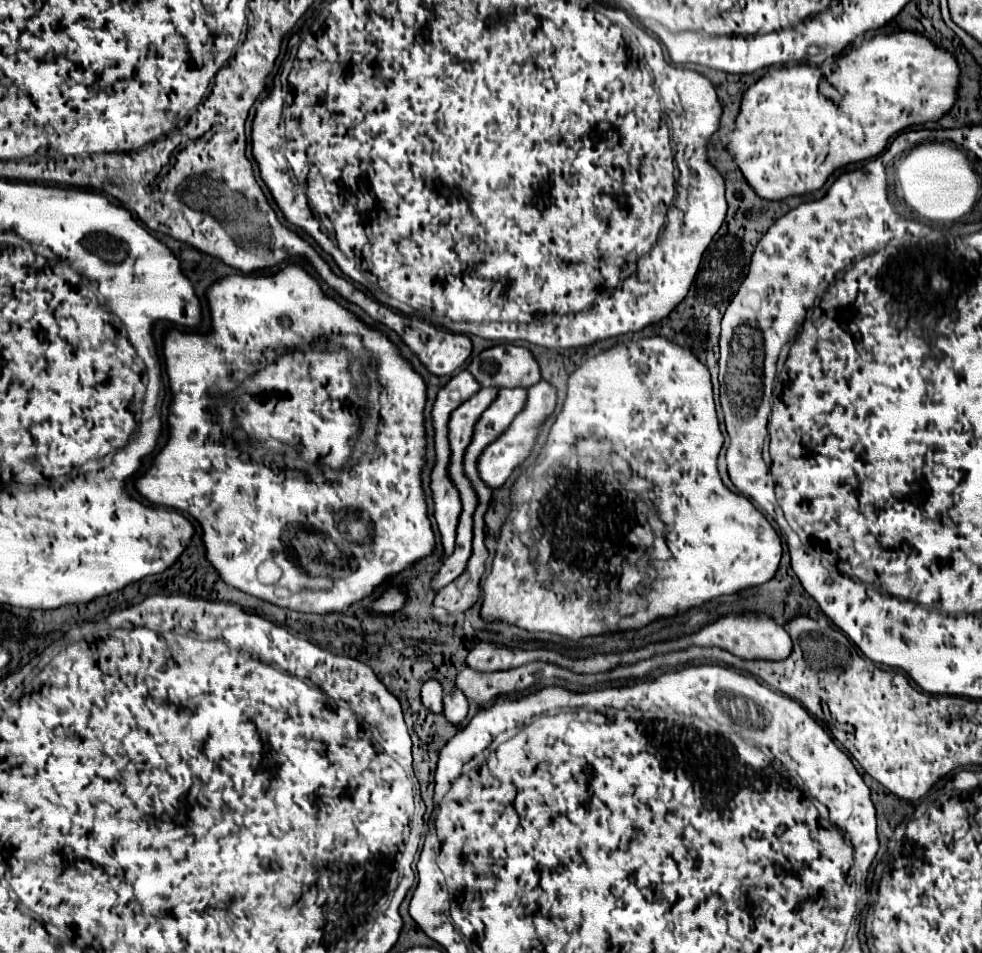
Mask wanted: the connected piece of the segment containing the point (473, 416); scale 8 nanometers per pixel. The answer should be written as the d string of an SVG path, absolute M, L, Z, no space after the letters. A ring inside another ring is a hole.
M484 387L474 397L464 401L464 405L460 405L452 413L450 425L448 425L450 427L450 447L452 449L458 449L458 451L468 449L468 445L472 443L474 427L476 427L480 415L484 413L484 409L488 409L488 405L492 405L498 391L500 391L498 387Z

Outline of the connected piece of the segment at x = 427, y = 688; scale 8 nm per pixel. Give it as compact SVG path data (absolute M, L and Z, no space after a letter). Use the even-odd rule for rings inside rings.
M428 679L422 685L422 703L432 713L442 713L442 685L436 679Z

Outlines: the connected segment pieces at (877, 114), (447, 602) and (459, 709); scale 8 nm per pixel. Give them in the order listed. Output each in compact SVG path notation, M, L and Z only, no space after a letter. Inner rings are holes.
M900 31L892 35L878 35L872 41L854 47L840 59L836 59L830 69L808 65L770 69L768 75L744 93L736 129L730 137L730 151L742 175L760 197L774 201L816 191L838 167L876 157L894 133L910 125L938 121L956 101L960 75L956 59L918 33ZM820 75L826 75L836 87L840 101L832 101L818 91Z
M476 485L476 493L480 493L480 505L474 513L474 543L472 543L472 557L466 565L466 571L454 579L450 585L442 587L436 593L434 605L444 607L450 613L462 613L470 609L480 597L480 579L486 571L488 549L484 545L484 515L492 503L492 487L480 489Z
M454 687L450 693L444 695L444 715L452 723L462 723L468 713L468 699L462 693L462 689Z

